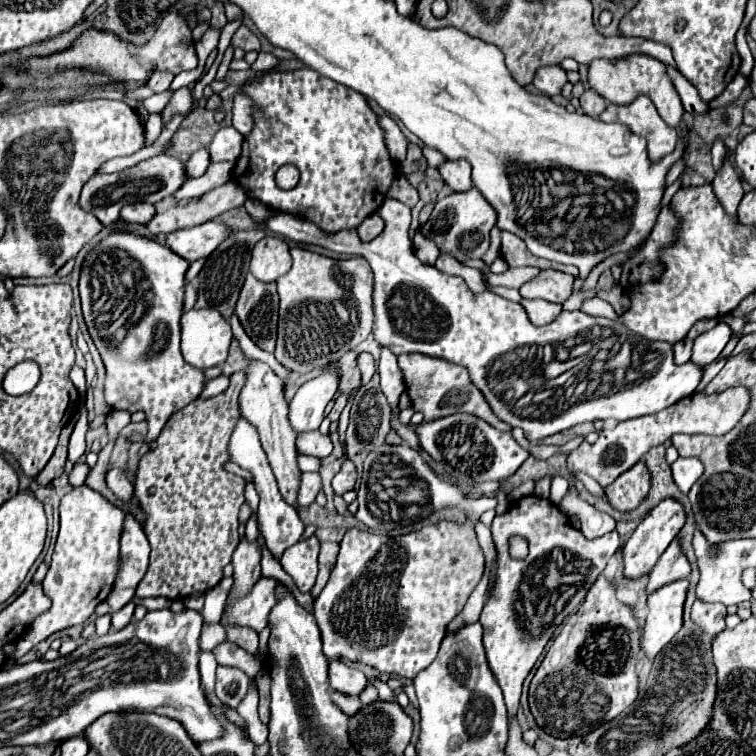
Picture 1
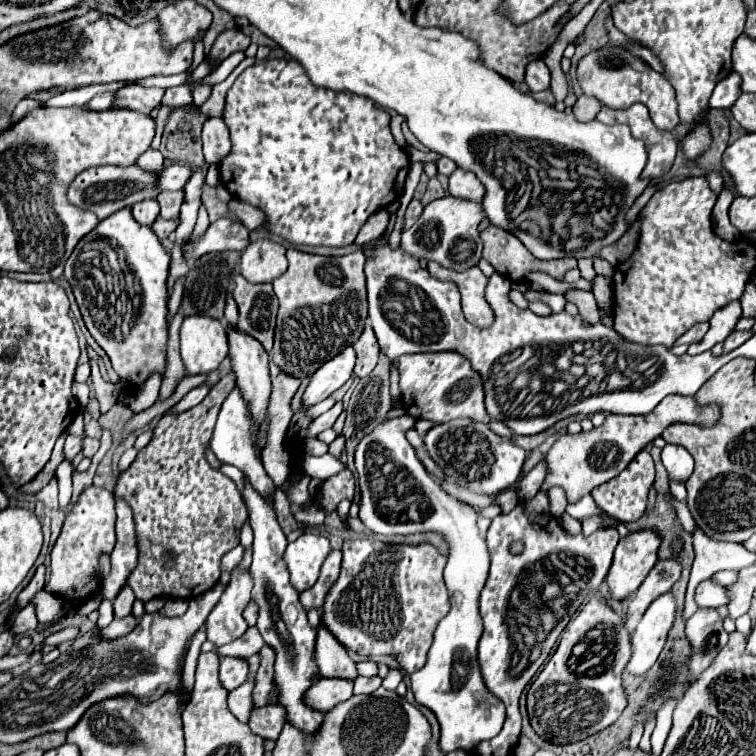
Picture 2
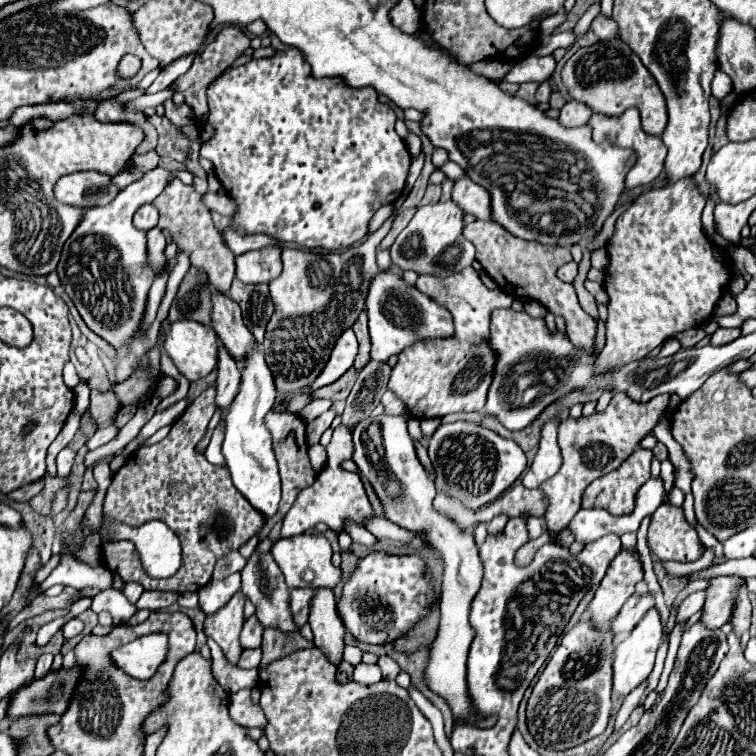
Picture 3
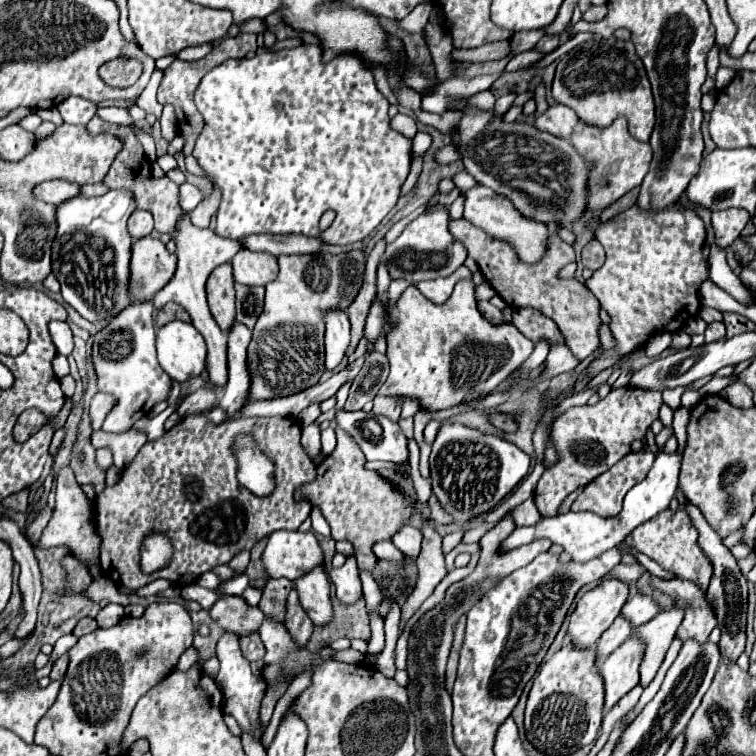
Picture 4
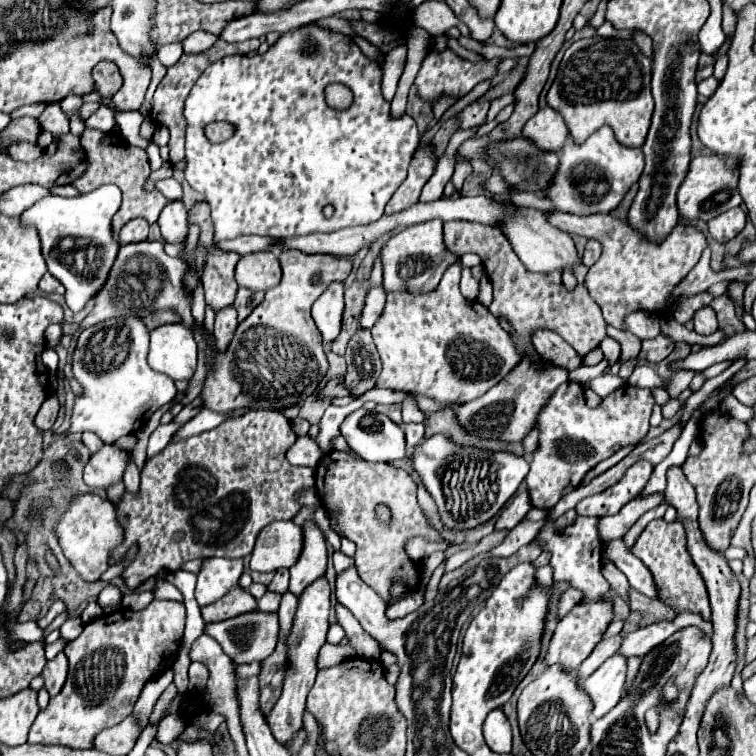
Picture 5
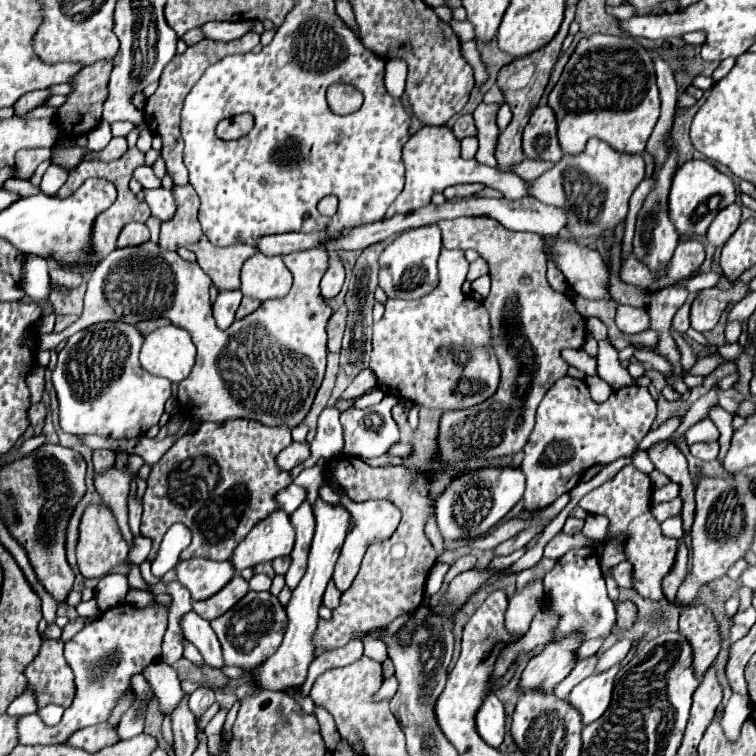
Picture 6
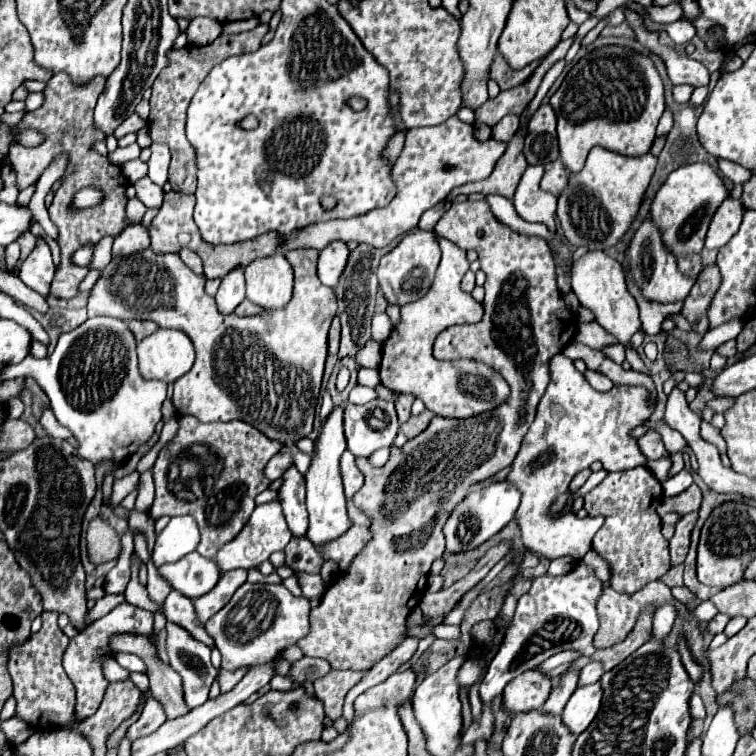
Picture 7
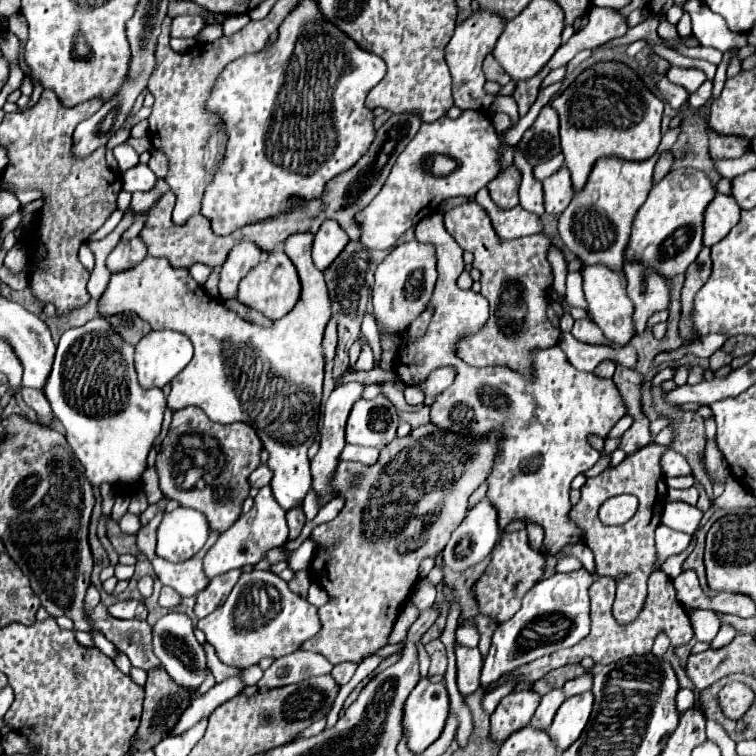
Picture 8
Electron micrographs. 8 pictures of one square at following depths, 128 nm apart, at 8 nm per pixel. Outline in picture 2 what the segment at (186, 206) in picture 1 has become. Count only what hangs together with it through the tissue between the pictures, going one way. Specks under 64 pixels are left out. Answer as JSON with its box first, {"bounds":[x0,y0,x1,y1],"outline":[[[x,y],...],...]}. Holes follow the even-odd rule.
{"bounds":[152,218,178,240],"outline":[[[158,218],[158,220],[152,224],[152,230],[154,230],[154,234],[158,236],[158,240],[164,240],[164,238],[168,238],[168,236],[174,232],[176,226],[178,226],[178,220],[162,220],[162,218]]]}

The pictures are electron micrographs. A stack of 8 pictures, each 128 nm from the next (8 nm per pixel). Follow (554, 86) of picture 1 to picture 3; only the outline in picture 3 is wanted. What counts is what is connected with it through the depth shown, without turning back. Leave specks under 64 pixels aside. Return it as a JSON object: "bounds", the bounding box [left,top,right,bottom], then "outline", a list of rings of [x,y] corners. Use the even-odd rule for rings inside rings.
{"bounds":[492,56,556,84],"outline":[[[526,56],[528,60],[524,62],[516,62],[508,72],[506,72],[506,76],[502,78],[502,80],[492,80],[492,82],[496,82],[496,84],[502,84],[502,82],[516,82],[516,84],[522,84],[524,82],[524,78],[526,78],[526,82],[544,82],[544,80],[548,80],[550,78],[550,74],[554,72],[554,66],[556,66],[556,60],[554,60],[554,56],[542,56],[540,60],[538,60],[538,56],[536,56],[536,60],[530,60],[532,56]]]}

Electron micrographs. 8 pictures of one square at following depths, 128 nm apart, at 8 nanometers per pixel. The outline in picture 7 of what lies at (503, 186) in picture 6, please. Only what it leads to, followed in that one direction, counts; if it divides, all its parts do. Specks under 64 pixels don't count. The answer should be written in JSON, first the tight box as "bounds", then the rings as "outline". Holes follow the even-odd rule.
{"bounds":[284,116,556,250],"outline":[[[452,116],[440,126],[426,126],[426,128],[412,128],[406,132],[406,144],[392,166],[392,182],[396,184],[394,200],[384,208],[374,208],[362,216],[352,218],[336,218],[312,224],[310,228],[302,228],[290,236],[284,238],[284,244],[288,248],[316,248],[322,250],[332,240],[344,240],[344,242],[364,242],[374,248],[388,246],[394,238],[400,234],[406,234],[414,226],[418,226],[418,220],[422,212],[442,202],[454,188],[460,188],[468,182],[484,180],[491,174],[492,159],[494,166],[498,162],[498,156],[506,152],[506,142],[488,139],[486,142],[476,140],[474,136],[474,124],[466,124],[460,118]],[[528,166],[528,172],[524,172],[516,188],[514,206],[518,208],[518,214],[524,220],[544,222],[548,230],[556,234],[556,222],[554,222],[556,198],[540,190],[542,176],[544,176],[544,166]]]}

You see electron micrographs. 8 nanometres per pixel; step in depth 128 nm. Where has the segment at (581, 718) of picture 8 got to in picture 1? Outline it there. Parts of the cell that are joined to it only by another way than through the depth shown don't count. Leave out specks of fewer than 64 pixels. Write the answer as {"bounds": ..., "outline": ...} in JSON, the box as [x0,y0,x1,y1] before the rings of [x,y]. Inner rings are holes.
{"bounds":[640,580,688,660],"outline":[[[676,580],[648,596],[648,616],[640,638],[642,652],[648,660],[654,660],[656,654],[682,628],[682,606],[686,600],[686,588],[688,580]]]}

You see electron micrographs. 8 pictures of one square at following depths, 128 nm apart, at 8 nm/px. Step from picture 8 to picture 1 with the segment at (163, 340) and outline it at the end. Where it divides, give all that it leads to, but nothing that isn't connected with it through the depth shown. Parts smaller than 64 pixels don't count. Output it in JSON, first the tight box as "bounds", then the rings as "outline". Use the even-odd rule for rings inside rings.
{"bounds":[182,308,232,370],"outline":[[[212,308],[182,314],[182,354],[190,366],[206,370],[226,362],[232,330]]]}

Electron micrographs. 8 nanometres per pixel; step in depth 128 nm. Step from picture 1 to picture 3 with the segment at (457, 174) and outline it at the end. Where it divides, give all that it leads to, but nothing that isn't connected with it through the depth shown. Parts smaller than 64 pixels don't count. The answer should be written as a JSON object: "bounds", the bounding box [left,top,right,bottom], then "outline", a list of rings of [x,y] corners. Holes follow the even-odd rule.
{"bounds":[452,176,492,222],"outline":[[[464,176],[464,178],[454,182],[452,200],[466,214],[472,214],[472,216],[476,216],[478,220],[484,220],[484,222],[492,220],[492,206],[490,206],[492,200],[490,200],[490,194],[482,186],[470,182],[468,176]]]}

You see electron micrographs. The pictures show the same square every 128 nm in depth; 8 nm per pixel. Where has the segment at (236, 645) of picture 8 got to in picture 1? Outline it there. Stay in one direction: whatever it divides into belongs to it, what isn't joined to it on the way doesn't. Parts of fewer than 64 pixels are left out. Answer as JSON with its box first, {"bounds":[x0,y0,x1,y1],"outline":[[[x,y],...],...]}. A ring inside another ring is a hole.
{"bounds":[216,666,248,706],"outline":[[[218,666],[218,678],[216,678],[216,696],[228,704],[228,706],[238,706],[238,702],[244,698],[248,688],[248,676],[230,666]]]}

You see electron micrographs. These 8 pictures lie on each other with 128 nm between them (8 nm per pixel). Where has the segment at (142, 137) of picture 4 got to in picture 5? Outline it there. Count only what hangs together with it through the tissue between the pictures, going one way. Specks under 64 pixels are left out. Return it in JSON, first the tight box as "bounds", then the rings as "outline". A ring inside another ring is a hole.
{"bounds":[114,110,148,148],"outline":[[[114,110],[114,118],[116,118],[116,124],[120,126],[120,136],[126,144],[146,148],[148,140],[142,140],[138,134],[140,124],[144,120],[140,112],[118,112],[118,110]]]}

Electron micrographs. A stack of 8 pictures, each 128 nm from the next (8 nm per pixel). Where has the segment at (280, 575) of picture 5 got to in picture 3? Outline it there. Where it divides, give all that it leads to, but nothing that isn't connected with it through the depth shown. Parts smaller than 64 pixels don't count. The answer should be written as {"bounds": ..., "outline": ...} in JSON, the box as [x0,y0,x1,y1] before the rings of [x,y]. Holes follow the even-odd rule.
{"bounds":[262,628,314,664],"outline":[[[264,628],[264,640],[262,640],[262,664],[268,664],[272,660],[278,660],[294,650],[300,648],[312,648],[314,644],[304,640],[300,632],[282,632],[280,628]]]}

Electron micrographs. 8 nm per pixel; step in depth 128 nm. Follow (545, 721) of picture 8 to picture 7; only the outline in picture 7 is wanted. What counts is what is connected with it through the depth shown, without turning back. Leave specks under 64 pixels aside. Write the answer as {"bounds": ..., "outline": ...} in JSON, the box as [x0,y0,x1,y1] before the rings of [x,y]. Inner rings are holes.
{"bounds":[542,670,578,714],"outline":[[[576,670],[568,672],[568,674],[564,676],[564,680],[562,680],[556,688],[552,688],[548,700],[546,700],[544,706],[542,706],[542,712],[546,712],[546,714],[562,714],[568,698],[570,698],[572,692],[576,690],[576,682],[578,682],[578,672],[576,672]]]}

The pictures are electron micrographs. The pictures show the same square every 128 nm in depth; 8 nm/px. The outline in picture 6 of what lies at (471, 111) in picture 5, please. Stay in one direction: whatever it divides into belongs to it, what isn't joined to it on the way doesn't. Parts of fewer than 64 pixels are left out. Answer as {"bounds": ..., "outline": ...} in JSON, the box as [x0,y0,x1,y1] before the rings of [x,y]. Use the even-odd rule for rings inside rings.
{"bounds":[474,104,500,166],"outline":[[[478,104],[474,110],[474,120],[478,128],[478,140],[480,148],[476,152],[476,158],[488,166],[496,166],[496,142],[498,142],[498,132],[496,132],[496,114],[500,110],[500,104]]]}

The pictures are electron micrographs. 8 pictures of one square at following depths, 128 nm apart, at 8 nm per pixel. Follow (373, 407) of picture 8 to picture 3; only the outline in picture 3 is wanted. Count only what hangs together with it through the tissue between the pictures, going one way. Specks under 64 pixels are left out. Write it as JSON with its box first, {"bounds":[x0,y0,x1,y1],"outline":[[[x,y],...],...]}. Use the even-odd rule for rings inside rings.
{"bounds":[352,416,482,722],"outline":[[[376,416],[362,420],[352,430],[354,436],[354,462],[360,468],[360,474],[370,480],[376,494],[380,496],[386,518],[420,534],[440,552],[444,560],[444,582],[442,582],[442,598],[440,598],[440,624],[438,634],[432,644],[430,662],[428,662],[428,684],[434,692],[442,694],[454,712],[454,722],[466,720],[474,722],[474,710],[470,708],[470,700],[466,696],[466,658],[468,648],[474,638],[474,630],[468,622],[470,602],[476,596],[482,582],[482,562],[478,556],[478,546],[474,544],[474,536],[464,534],[458,526],[454,526],[446,516],[438,514],[432,508],[432,500],[436,496],[434,482],[428,478],[420,460],[416,458],[414,442],[406,430],[404,416]]]}

